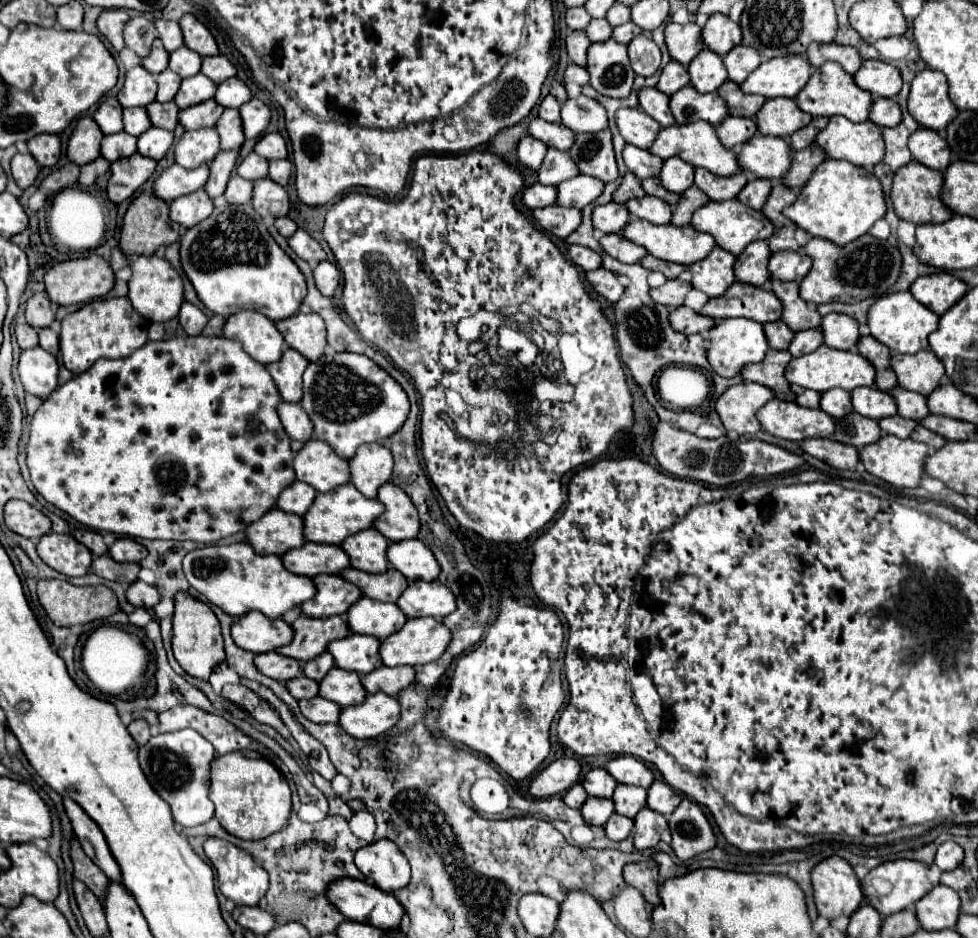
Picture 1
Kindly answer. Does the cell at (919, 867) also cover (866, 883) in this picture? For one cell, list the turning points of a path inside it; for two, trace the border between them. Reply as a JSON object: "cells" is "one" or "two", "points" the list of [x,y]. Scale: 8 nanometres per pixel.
{"cells":"one","points":[[892,872],[871,876]]}

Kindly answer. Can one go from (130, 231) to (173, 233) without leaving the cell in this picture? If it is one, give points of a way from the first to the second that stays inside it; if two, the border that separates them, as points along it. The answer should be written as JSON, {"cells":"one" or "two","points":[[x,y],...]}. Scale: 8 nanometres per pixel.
{"cells":"one","points":[[151,239]]}

